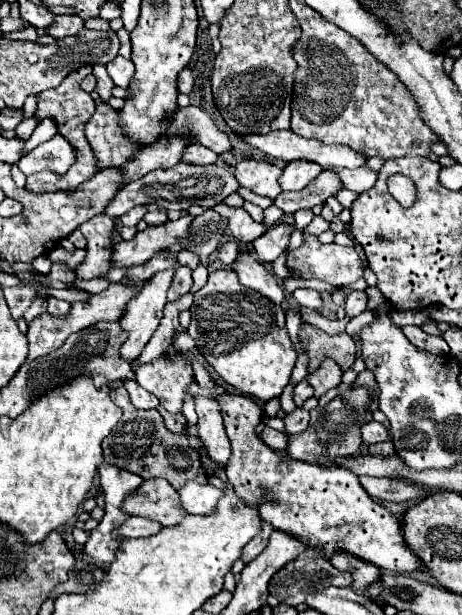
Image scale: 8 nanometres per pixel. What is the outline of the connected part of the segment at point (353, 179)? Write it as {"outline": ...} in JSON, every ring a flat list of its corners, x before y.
{"outline":[[361,167,361,169,333,169,335,173,341,173,341,181,345,181,345,187,357,193,363,193,365,189,371,189,377,181,377,171,369,169,369,167]]}

